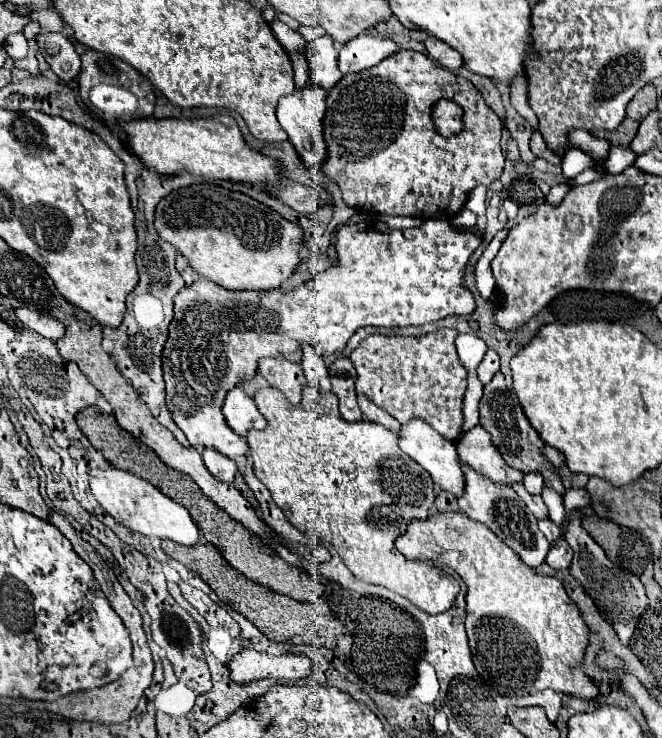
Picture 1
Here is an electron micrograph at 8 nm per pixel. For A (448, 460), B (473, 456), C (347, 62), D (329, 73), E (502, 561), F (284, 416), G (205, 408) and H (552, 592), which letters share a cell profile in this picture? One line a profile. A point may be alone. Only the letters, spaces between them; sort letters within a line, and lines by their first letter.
A
B
C
D
E H
F
G

